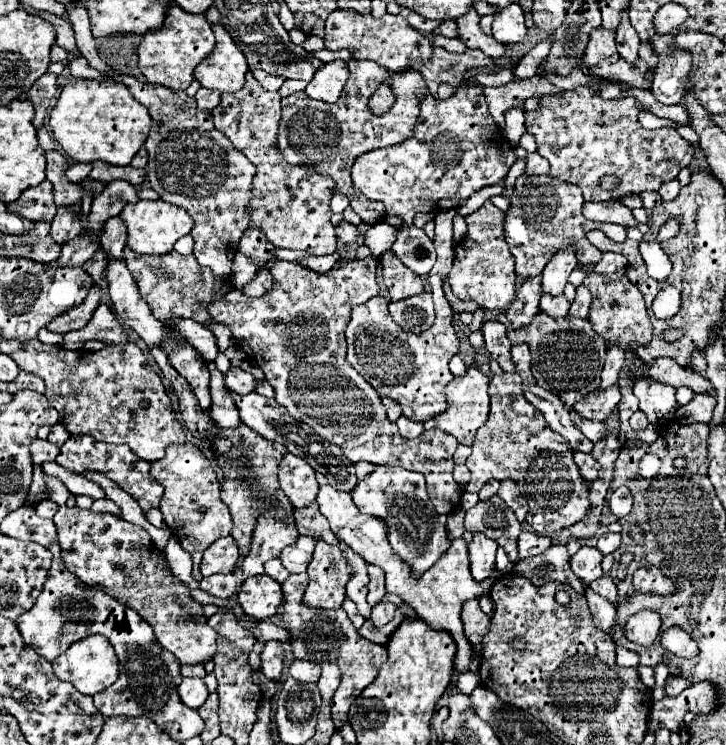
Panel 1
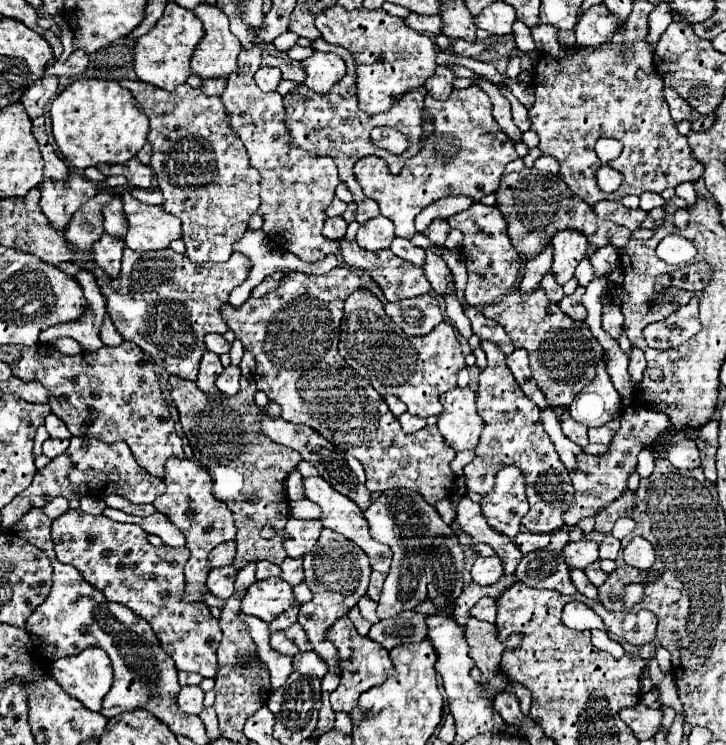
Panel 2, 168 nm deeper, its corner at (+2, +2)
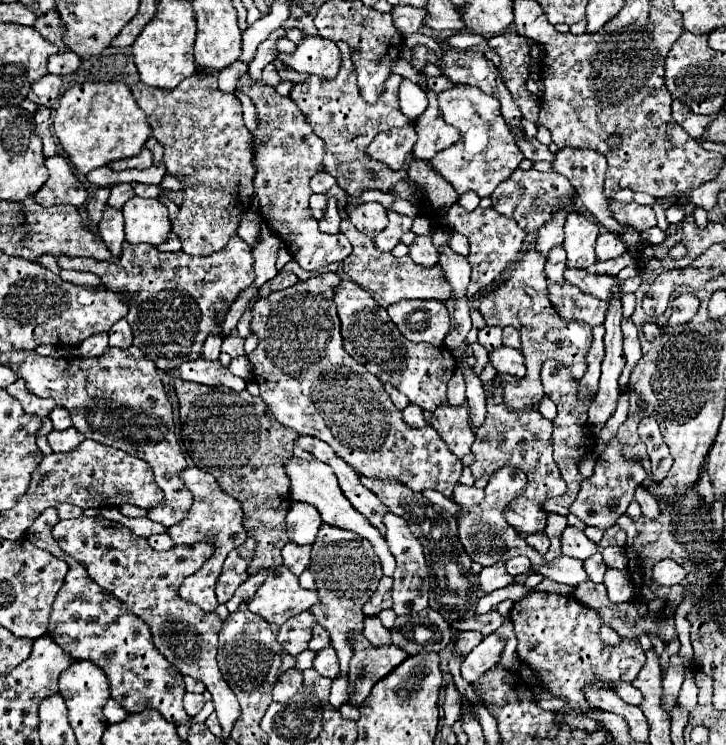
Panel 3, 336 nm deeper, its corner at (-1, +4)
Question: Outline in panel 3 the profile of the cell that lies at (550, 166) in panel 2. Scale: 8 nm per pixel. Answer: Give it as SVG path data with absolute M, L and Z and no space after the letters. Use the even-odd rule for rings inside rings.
M566 147L566 149L560 149L556 151L556 161L552 163L554 165L554 171L564 175L568 181L572 181L572 187L578 195L578 199L582 201L582 205L586 207L588 213L594 215L594 219L604 225L606 229L610 231L626 231L626 229L632 229L630 225L626 223L620 223L618 219L614 219L612 211L608 209L608 203L610 199L604 195L604 179L606 179L606 157L602 157L600 153L596 151L590 151L590 149L578 149L578 147Z

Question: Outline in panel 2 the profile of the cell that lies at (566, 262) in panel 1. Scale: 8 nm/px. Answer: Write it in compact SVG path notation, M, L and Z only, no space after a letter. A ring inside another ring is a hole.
M561 231L559 235L555 235L551 245L553 245L551 275L559 285L563 285L573 277L575 267L587 255L589 243L577 231Z

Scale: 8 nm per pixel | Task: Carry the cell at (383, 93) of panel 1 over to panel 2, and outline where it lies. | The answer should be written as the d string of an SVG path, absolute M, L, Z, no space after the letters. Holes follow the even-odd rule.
M341 5L329 7L315 19L315 27L327 43L341 45L353 53L357 63L357 99L359 107L369 113L389 111L401 95L421 87L435 73L437 49L431 37L409 29L401 17L393 17L383 9L369 11L365 7L347 11Z

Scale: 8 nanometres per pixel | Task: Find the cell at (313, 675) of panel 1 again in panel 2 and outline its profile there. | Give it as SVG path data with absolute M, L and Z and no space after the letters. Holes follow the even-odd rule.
M315 651L297 653L293 657L293 667L295 667L295 671L299 671L301 675L307 675L307 677L321 679L327 673L327 665L323 663L323 659L319 659L319 655L315 655Z

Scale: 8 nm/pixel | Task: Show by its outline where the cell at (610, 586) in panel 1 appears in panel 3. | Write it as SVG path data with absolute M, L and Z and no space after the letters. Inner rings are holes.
M594 553L592 557L588 557L588 559L584 561L584 571L588 573L590 581L602 583L604 573L606 573L606 565L604 565L604 561L602 561L602 555L600 555L600 553Z

